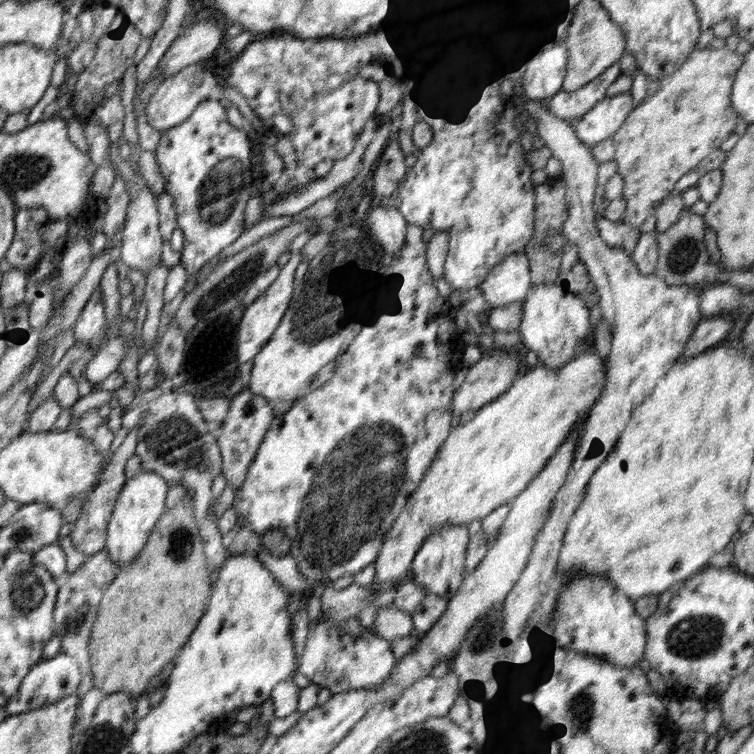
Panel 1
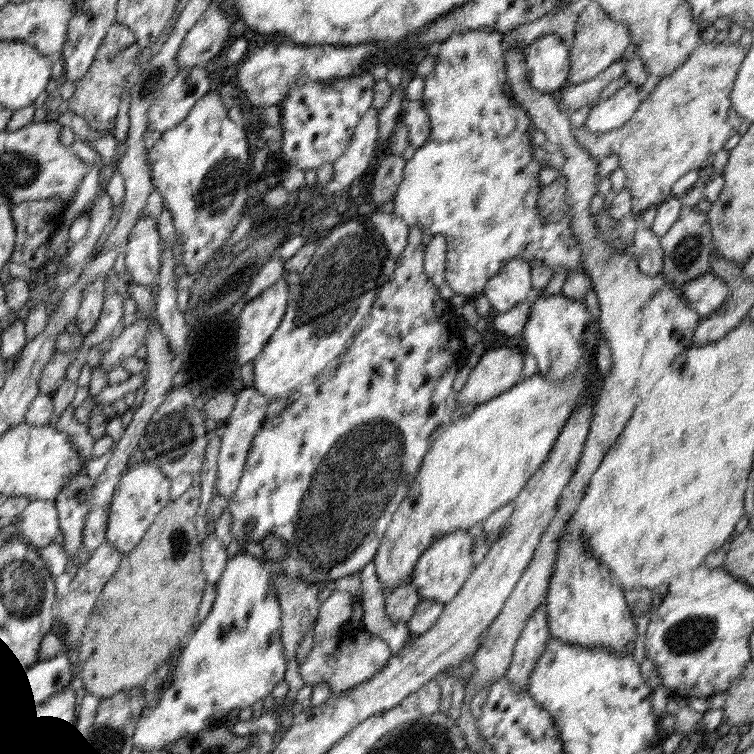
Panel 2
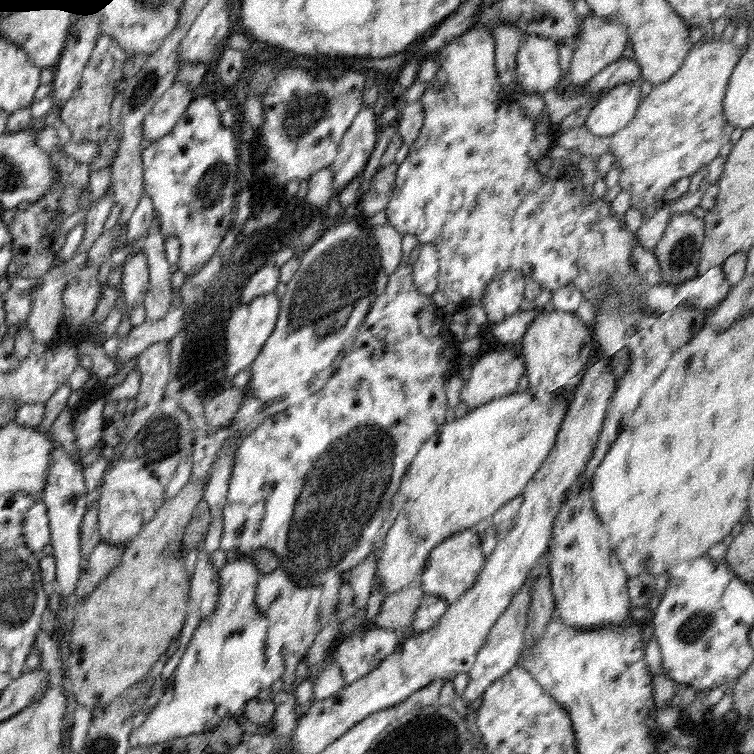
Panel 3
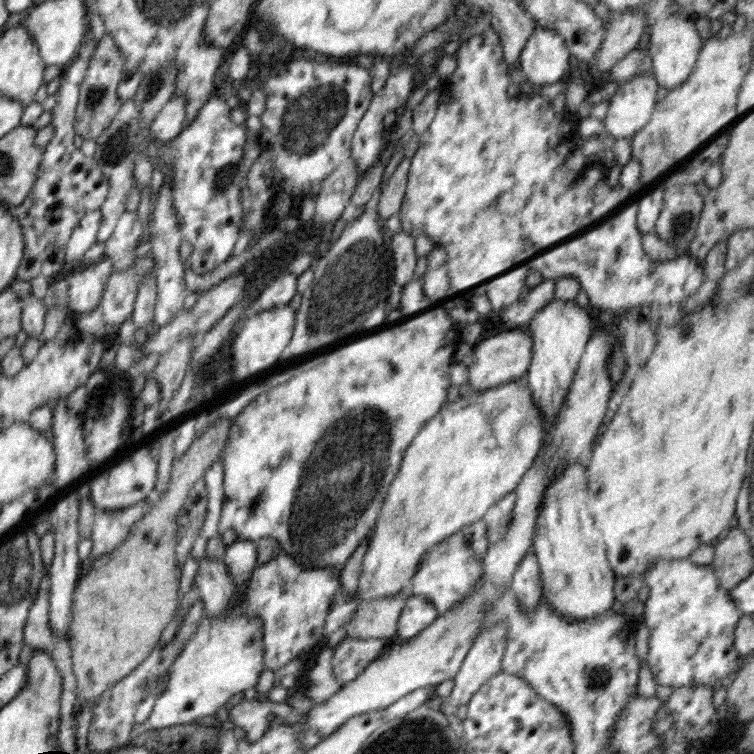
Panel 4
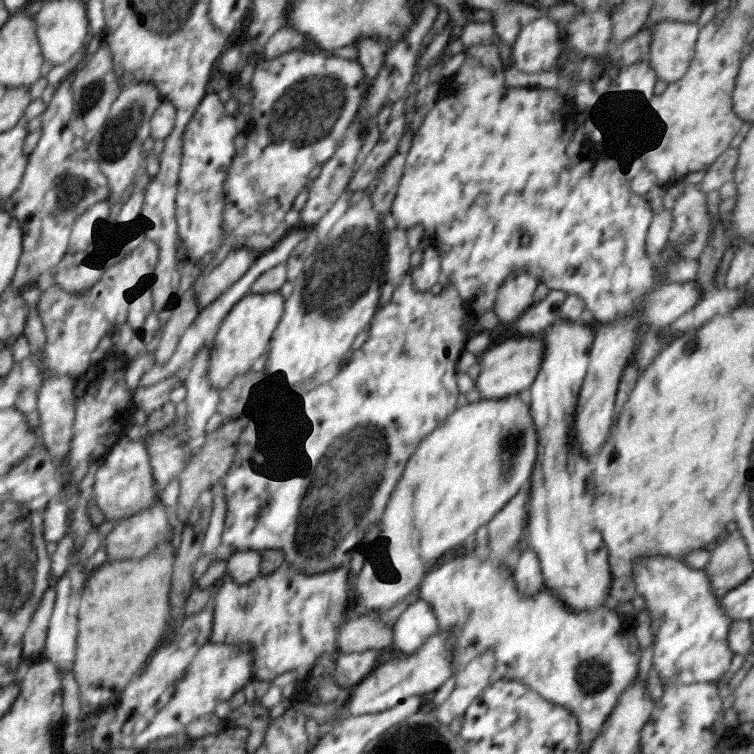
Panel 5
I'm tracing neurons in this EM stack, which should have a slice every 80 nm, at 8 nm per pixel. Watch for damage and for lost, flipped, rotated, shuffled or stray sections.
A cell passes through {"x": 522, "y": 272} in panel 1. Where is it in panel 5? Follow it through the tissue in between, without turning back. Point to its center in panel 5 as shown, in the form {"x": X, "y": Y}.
{"x": 515, "y": 296}

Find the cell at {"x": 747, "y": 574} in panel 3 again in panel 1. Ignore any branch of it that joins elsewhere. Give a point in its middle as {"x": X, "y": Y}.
{"x": 753, "y": 554}

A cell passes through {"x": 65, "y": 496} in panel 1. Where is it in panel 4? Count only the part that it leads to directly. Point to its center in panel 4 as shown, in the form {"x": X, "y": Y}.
{"x": 16, "y": 461}

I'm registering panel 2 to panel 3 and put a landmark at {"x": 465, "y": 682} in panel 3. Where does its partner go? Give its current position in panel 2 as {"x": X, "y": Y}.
{"x": 458, "y": 689}

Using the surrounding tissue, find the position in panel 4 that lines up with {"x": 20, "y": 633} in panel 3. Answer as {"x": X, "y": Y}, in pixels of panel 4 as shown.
{"x": 21, "y": 615}

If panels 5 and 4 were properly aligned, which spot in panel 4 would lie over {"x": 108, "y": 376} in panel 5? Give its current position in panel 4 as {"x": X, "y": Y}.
{"x": 115, "y": 388}

